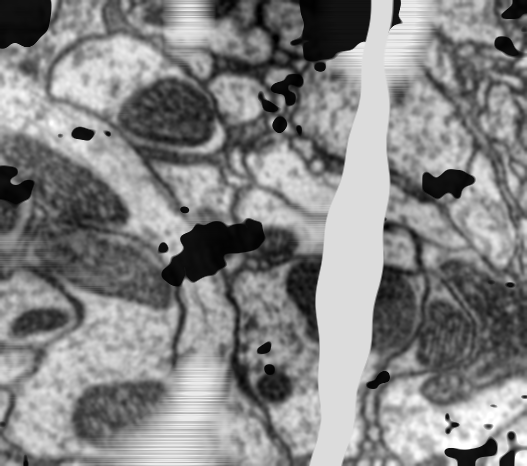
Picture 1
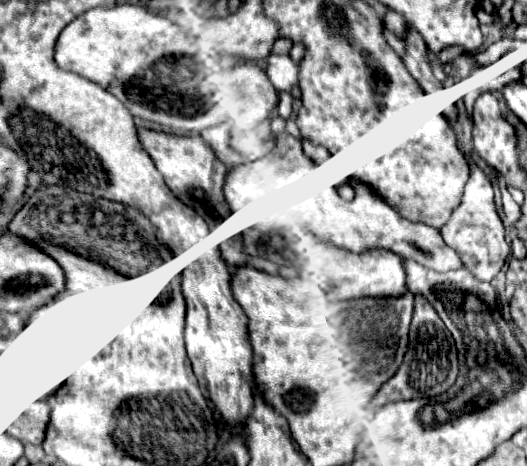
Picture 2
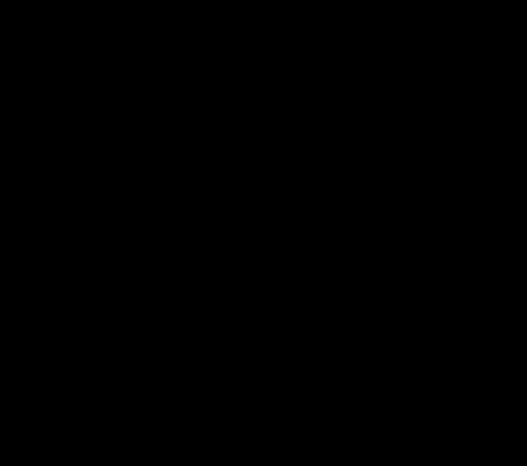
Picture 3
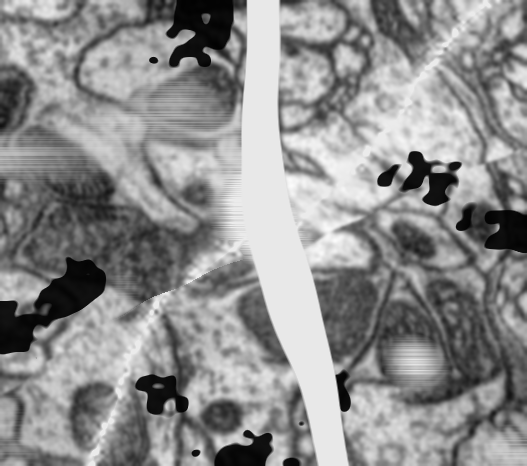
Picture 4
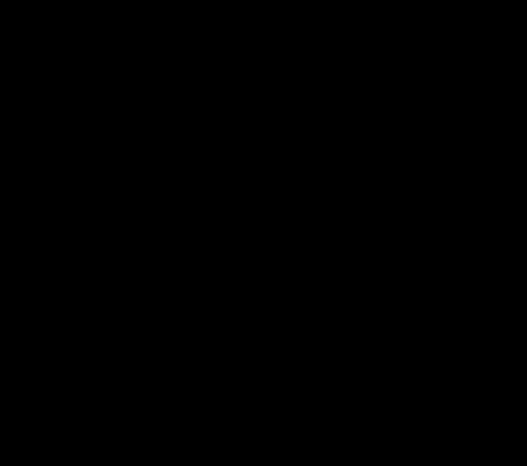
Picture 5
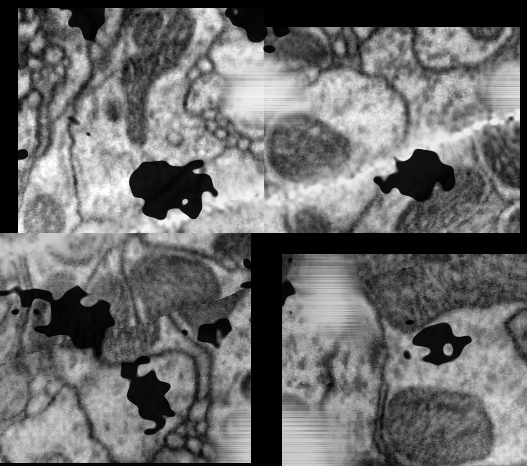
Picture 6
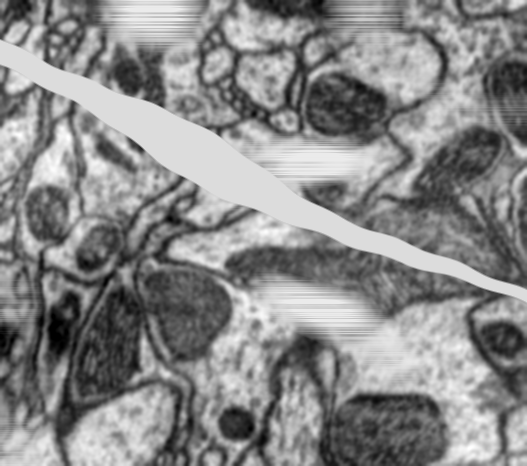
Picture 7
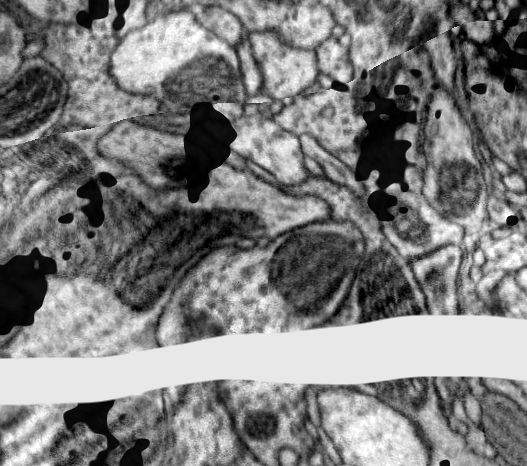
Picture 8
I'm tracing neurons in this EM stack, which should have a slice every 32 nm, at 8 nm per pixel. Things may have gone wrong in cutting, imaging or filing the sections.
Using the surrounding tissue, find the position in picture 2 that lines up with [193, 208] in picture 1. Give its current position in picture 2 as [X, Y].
[184, 186]

